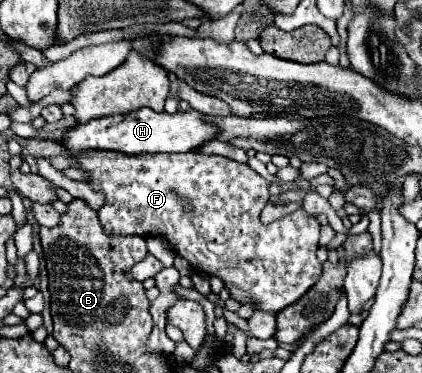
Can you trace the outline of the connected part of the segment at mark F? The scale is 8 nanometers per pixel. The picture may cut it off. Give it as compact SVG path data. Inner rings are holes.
M93 151L93 155L69 155L75 163L75 167L87 175L87 183L105 195L105 205L97 211L99 215L99 221L101 221L101 227L105 231L105 235L109 237L129 237L129 235L139 235L139 237L163 237L169 241L169 247L181 255L183 259L189 261L189 265L195 269L195 271L203 271L203 273L209 273L209 275L217 275L223 279L225 287L231 291L231 297L241 301L241 303L257 303L257 309L263 309L263 311L271 311L271 313L277 313L281 311L283 307L295 303L299 297L303 297L313 285L315 281L319 279L321 275L321 263L317 261L315 257L315 251L317 251L317 241L319 241L319 223L315 221L315 217L307 215L303 209L297 209L295 215L285 215L283 219L277 219L269 225L261 223L261 211L265 207L265 203L269 201L269 191L267 191L267 185L269 181L263 179L261 175L257 175L247 163L239 163L239 161L233 161L233 159L225 159L221 155L205 155L201 151L191 151L187 153L147 153L139 155L113 155L113 151Z

